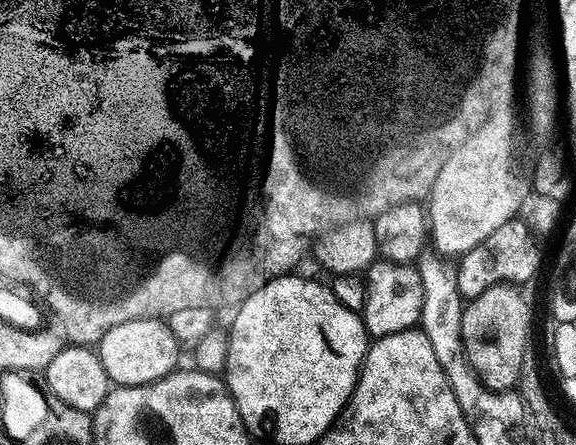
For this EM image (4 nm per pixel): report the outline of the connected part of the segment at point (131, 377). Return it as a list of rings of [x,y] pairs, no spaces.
[[[130,320],[114,327],[109,334],[103,336],[97,345],[99,360],[105,366],[105,374],[111,379],[112,385],[128,388],[138,384],[152,384],[162,376],[176,371],[181,346],[173,338],[169,326],[163,320]]]

